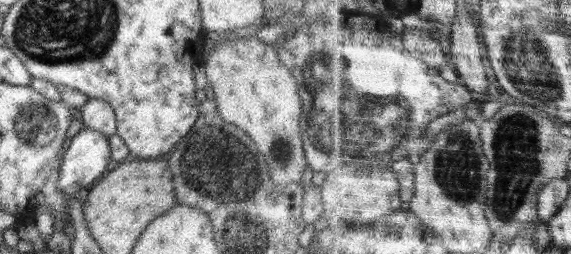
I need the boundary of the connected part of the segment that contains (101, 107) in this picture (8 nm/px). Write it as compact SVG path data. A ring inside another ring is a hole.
M88 99L80 108L85 129L94 130L110 138L117 134L117 123L112 106L100 99Z

